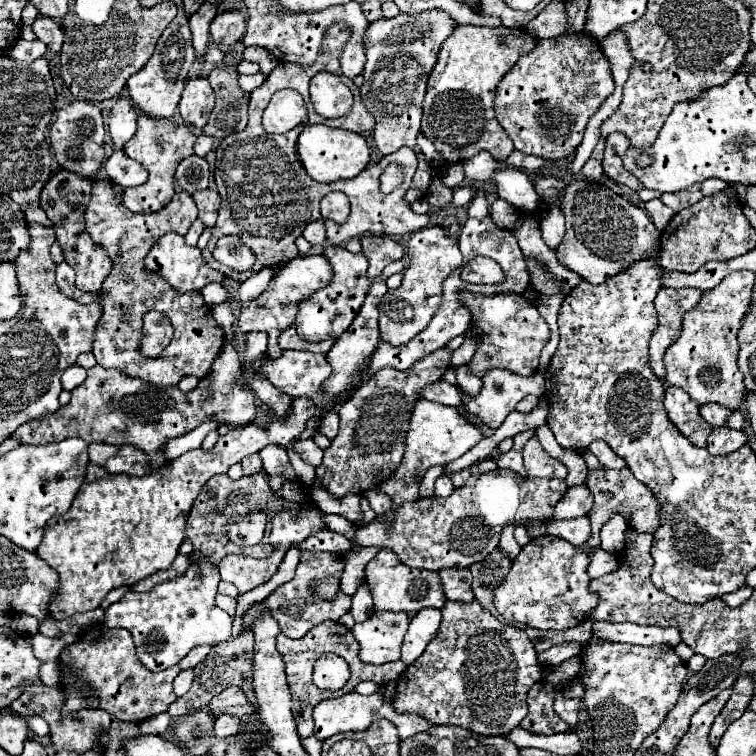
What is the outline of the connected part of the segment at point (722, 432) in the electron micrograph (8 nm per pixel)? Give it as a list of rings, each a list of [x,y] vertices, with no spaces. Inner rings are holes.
[[[714,428],[712,434],[708,436],[708,452],[714,456],[722,456],[722,454],[730,454],[734,450],[738,450],[740,446],[744,446],[748,442],[746,434],[742,430],[732,430],[732,428]]]

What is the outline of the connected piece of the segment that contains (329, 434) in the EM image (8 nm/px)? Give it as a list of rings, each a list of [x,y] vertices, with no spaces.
[[[328,412],[328,414],[322,418],[320,432],[322,432],[326,438],[330,438],[330,440],[336,438],[336,434],[338,434],[338,420],[336,420],[336,412]]]

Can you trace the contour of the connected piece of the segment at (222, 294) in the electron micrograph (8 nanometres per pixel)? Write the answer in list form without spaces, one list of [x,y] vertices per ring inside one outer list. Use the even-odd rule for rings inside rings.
[[[214,282],[214,284],[208,284],[208,286],[202,288],[200,292],[208,308],[212,308],[214,304],[220,304],[220,302],[224,302],[224,300],[228,298],[226,288],[224,288],[222,284],[216,284],[216,282]]]

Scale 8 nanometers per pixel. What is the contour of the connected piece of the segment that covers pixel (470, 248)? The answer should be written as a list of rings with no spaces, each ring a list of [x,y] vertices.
[[[476,190],[476,196],[468,208],[468,220],[462,228],[462,234],[458,238],[458,244],[460,244],[460,252],[464,256],[464,264],[468,264],[472,258],[476,256],[492,256],[504,270],[506,274],[506,282],[504,284],[496,284],[496,286],[478,286],[478,292],[484,294],[484,296],[494,296],[494,294],[524,294],[528,290],[528,284],[530,284],[530,276],[528,276],[528,270],[526,270],[526,262],[524,262],[524,254],[514,238],[514,234],[510,230],[504,230],[504,228],[498,228],[492,218],[490,218],[490,212],[488,212],[488,202],[483,190]]]

